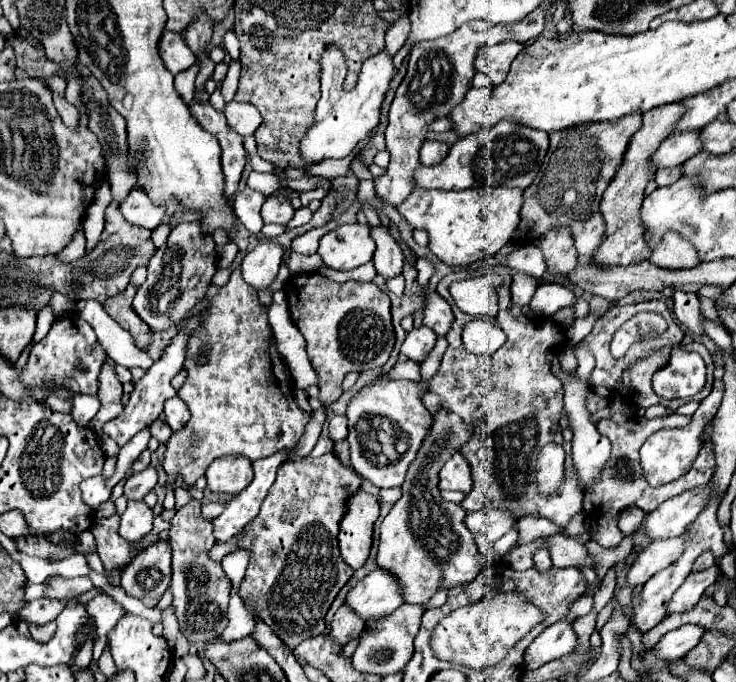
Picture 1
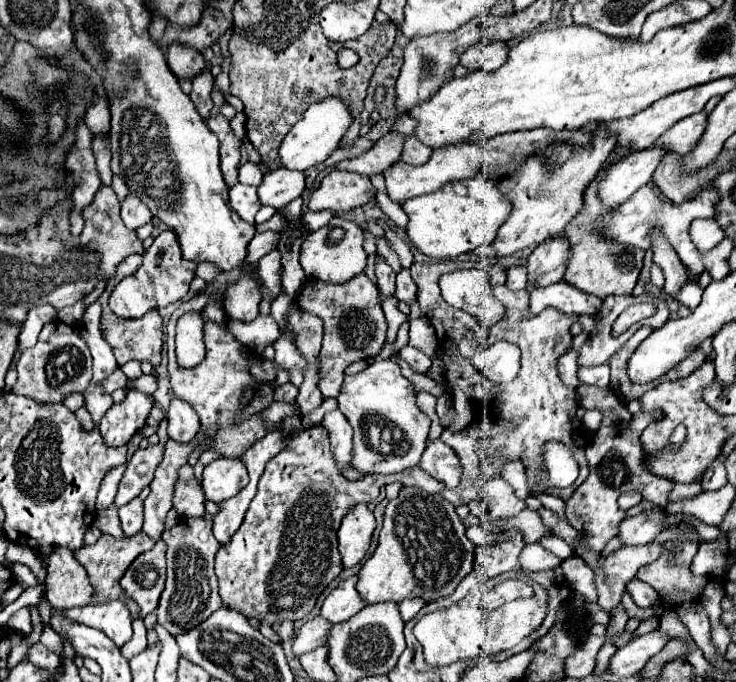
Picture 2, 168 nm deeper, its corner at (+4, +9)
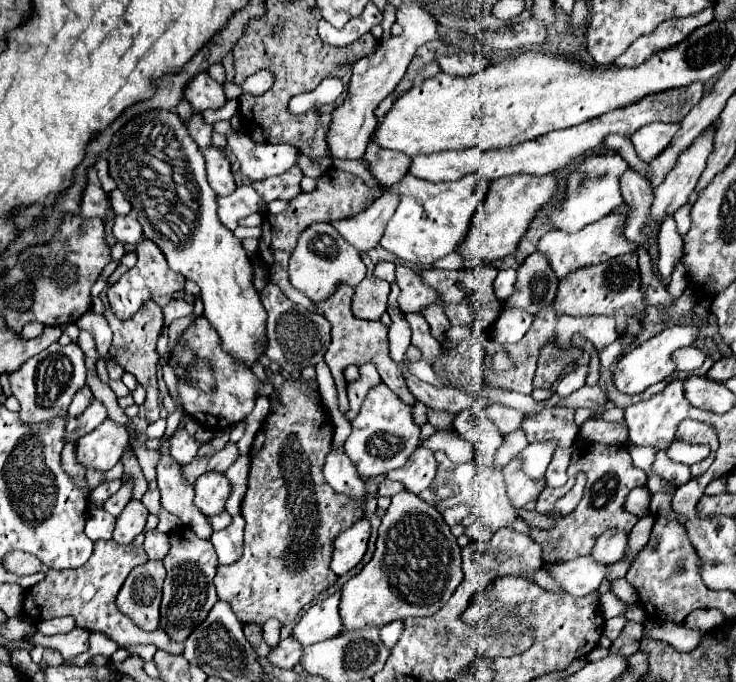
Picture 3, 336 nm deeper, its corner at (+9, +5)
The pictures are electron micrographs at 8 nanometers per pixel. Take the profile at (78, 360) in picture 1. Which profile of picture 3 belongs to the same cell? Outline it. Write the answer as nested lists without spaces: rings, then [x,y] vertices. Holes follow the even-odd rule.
[[[55,341],[35,357],[27,359],[17,371],[13,371],[13,375],[9,375],[11,391],[21,403],[21,411],[19,411],[21,421],[41,423],[53,417],[63,417],[67,413],[73,395],[81,387],[85,387],[85,377],[87,377],[85,355],[77,343],[61,345]]]

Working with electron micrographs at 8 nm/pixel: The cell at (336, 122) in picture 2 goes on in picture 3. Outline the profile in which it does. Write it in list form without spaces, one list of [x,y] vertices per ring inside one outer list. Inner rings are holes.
[[[233,131],[227,135],[227,145],[241,163],[243,175],[251,179],[267,179],[271,175],[283,175],[289,167],[297,165],[301,155],[299,147],[281,145],[253,145],[253,141],[241,133]]]

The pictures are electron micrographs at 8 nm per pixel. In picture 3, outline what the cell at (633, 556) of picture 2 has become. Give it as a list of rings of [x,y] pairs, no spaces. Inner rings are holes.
[[[591,555],[577,557],[569,563],[555,563],[549,573],[573,597],[585,597],[589,593],[595,593],[599,585],[607,581],[607,565],[597,563]]]

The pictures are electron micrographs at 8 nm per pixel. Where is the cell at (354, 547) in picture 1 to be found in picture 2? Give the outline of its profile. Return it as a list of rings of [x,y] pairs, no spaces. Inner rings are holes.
[[[356,505],[344,519],[338,529],[338,549],[342,555],[342,565],[354,567],[366,555],[372,533],[376,529],[376,519],[368,505]]]

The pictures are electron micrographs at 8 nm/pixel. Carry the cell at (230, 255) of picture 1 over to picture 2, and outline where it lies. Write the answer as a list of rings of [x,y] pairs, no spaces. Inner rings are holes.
[[[198,263],[198,267],[196,267],[196,277],[204,279],[206,283],[210,283],[216,275],[218,275],[218,269],[216,269],[212,263]]]

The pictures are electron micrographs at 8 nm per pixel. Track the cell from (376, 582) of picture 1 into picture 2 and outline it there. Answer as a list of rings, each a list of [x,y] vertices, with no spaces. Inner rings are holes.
[[[350,577],[346,581],[340,581],[340,585],[328,593],[328,597],[322,603],[320,617],[328,623],[336,625],[342,621],[348,621],[352,615],[356,615],[360,609],[364,609],[362,597],[356,591],[358,577]]]

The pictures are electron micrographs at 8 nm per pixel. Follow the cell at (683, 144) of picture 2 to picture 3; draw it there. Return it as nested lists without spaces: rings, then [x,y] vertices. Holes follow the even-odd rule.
[[[649,123],[649,127],[641,127],[641,131],[633,135],[633,147],[645,163],[651,163],[659,153],[663,153],[669,147],[671,139],[679,129],[681,129],[679,123],[671,123],[671,125]]]

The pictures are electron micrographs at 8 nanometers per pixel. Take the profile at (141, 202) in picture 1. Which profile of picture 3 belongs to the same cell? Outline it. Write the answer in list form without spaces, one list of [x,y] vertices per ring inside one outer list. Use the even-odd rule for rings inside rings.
[[[117,215],[115,217],[115,225],[113,225],[113,235],[115,235],[117,241],[135,245],[137,241],[141,241],[143,231],[141,231],[141,225],[139,225],[139,221],[135,217],[131,217],[131,215]]]

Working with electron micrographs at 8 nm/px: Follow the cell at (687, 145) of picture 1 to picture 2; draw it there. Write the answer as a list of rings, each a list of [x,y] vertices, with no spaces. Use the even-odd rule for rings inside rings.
[[[648,147],[644,151],[634,151],[614,163],[598,183],[598,197],[606,209],[622,205],[634,191],[650,183],[654,169],[666,155],[664,149]]]

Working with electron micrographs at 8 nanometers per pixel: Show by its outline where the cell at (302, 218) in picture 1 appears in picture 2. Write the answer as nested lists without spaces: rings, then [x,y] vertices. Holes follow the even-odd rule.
[[[278,211],[270,220],[263,224],[255,225],[255,228],[258,232],[263,231],[278,231],[284,226],[284,220],[281,213]]]

